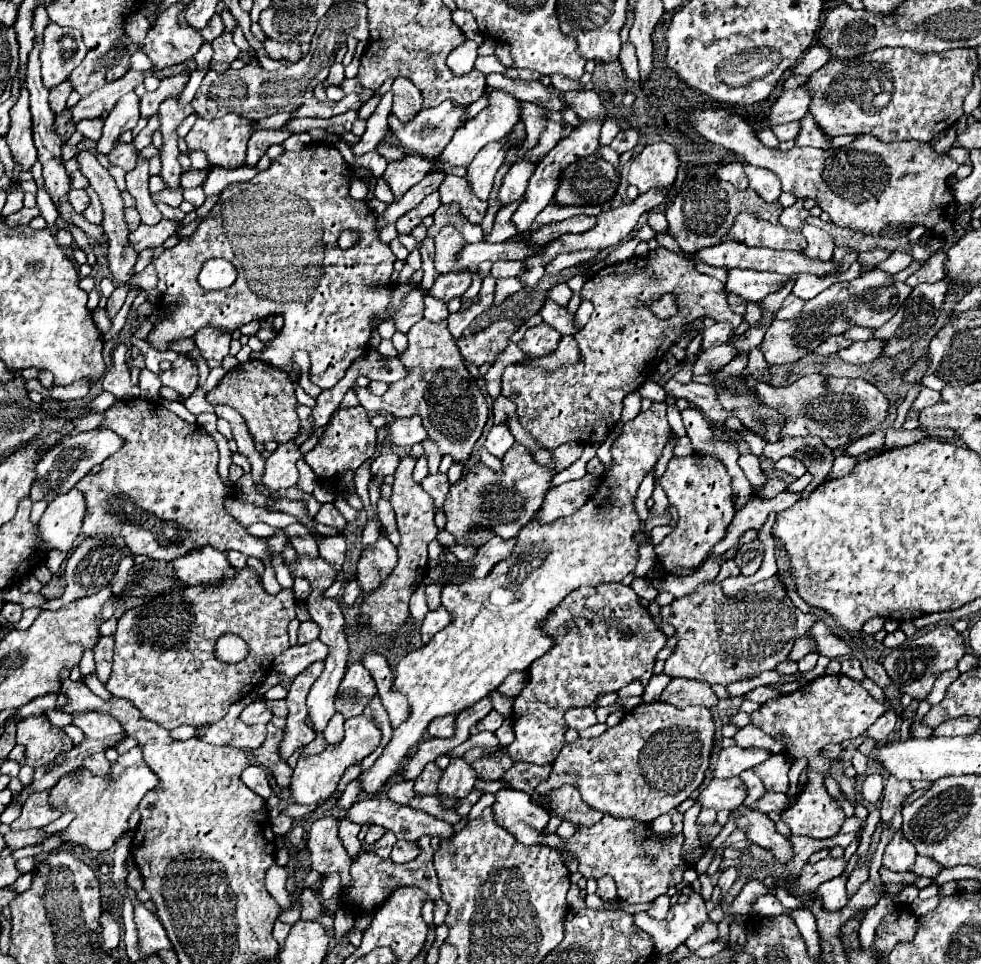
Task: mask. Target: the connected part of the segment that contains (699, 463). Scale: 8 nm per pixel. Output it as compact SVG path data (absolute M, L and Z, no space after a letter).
M690 454L690 456L674 456L660 478L660 484L664 492L668 494L668 500L672 506L678 508L678 528L674 528L662 544L658 544L654 550L658 554L658 560L664 568L674 566L698 566L712 546L720 542L726 534L728 524L732 522L734 510L732 510L732 488L730 488L730 476L726 472L726 466L720 460L714 460L710 454Z

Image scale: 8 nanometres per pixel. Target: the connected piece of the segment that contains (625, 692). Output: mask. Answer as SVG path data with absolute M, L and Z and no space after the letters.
M636 680L636 682L630 682L630 684L626 684L624 688L620 688L620 690L618 690L618 696L620 696L620 698L630 698L630 696L642 696L642 692L644 692L644 688L642 688L642 684Z

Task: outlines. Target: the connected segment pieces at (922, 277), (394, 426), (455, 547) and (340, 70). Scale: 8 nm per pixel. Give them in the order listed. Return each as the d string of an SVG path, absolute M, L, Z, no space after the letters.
M946 250L936 252L930 260L926 260L926 262L922 264L922 268L920 268L918 272L914 272L912 276L908 276L906 284L908 284L908 286L918 286L918 284L922 284L922 282L934 284L934 282L944 280L944 274L946 274L946 270L944 270L944 266L946 266L946 256L948 256Z
M418 416L412 418L392 418L390 420L390 430L388 430L388 442L404 448L404 446L414 446L422 440L426 440L428 434L422 426L422 420Z
M452 544L448 550L450 550L458 560L470 560L470 558L476 554L476 548L472 548L472 546L460 546L460 544Z
M336 62L336 64L330 68L328 78L324 80L324 88L334 86L334 84L340 84L342 80L344 80L344 64L342 64L342 62Z

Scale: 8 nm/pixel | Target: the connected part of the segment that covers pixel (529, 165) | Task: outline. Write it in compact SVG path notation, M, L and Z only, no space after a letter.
M520 160L516 162L508 174L504 176L504 182L500 186L500 192L498 192L498 200L502 204L510 204L510 202L516 202L524 192L526 192L526 186L528 186L528 180L530 176L534 174L534 168L538 166L538 162L530 162L530 160Z

